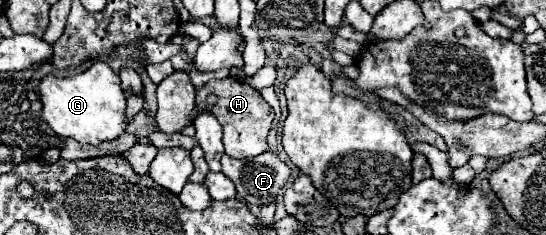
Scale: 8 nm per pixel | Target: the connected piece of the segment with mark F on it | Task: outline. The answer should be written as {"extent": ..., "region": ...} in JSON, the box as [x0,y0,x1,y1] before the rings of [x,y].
{"extent":[222,152,290,206],"region":[[[264,152],[246,160],[236,160],[224,154],[222,172],[234,182],[238,196],[254,206],[280,202],[284,186],[290,180],[290,168],[276,152]]]}

